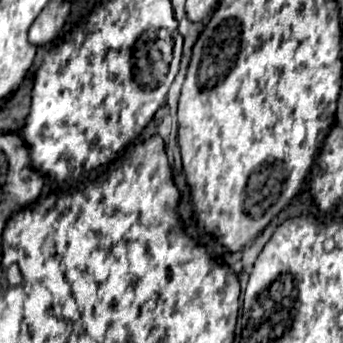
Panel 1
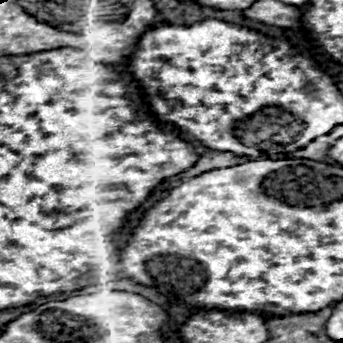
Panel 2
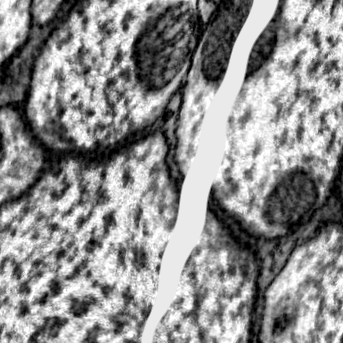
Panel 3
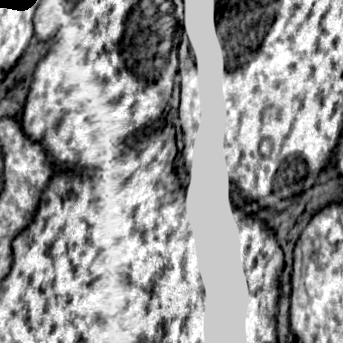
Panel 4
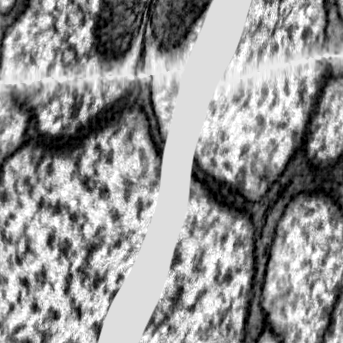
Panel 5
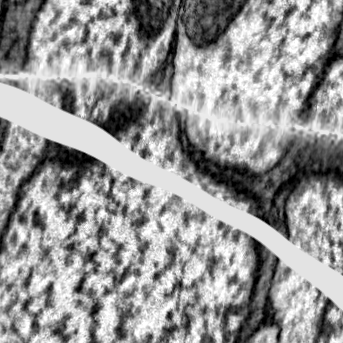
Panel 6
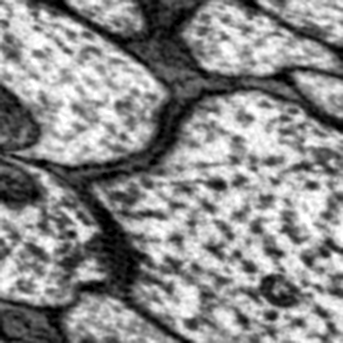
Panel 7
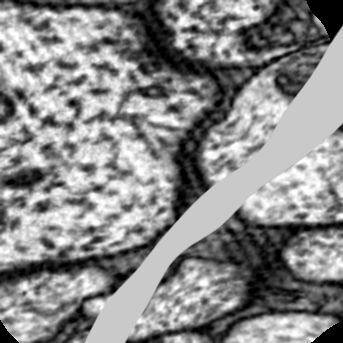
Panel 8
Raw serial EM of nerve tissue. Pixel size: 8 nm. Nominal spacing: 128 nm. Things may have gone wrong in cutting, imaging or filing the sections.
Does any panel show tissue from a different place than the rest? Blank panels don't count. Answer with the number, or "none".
none

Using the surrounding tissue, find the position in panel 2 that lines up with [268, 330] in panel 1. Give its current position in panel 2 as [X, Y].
[39, 338]

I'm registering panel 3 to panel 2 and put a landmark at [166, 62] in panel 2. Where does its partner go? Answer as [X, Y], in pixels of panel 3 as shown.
[62, 131]

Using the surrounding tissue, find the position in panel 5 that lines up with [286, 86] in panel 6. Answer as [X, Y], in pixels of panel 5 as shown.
[282, 93]

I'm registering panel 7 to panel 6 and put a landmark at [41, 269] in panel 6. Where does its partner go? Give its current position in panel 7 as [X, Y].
[248, 308]

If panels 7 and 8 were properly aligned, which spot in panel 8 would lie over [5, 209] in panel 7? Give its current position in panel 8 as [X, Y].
[253, 17]

